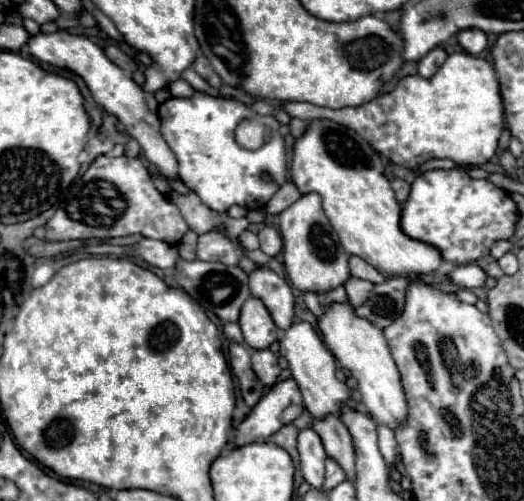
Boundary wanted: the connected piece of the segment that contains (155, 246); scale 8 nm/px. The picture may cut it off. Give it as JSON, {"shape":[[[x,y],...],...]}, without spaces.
{"shape":[[[142,238],[136,244],[136,254],[144,262],[148,262],[150,266],[156,266],[156,268],[174,268],[180,258],[176,246],[160,242],[160,240],[150,240],[150,238]]]}

